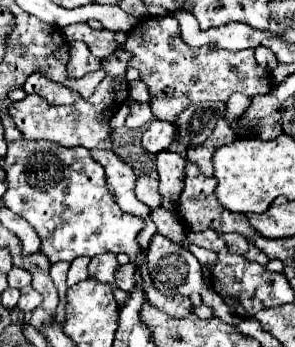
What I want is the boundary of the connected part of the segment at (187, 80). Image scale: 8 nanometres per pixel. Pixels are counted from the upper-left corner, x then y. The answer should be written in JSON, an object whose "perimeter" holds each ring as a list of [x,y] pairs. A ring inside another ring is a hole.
{"perimeter":[[[147,16],[147,18],[143,18],[127,34],[127,40],[123,42],[121,48],[125,48],[127,52],[133,54],[131,60],[129,60],[129,66],[131,68],[137,68],[139,74],[141,74],[141,80],[147,84],[147,88],[151,92],[149,106],[151,106],[153,116],[157,120],[173,122],[175,116],[181,110],[185,110],[189,104],[193,104],[193,102],[205,102],[205,100],[221,100],[221,102],[227,102],[227,98],[233,92],[241,92],[245,96],[257,96],[257,94],[271,92],[271,74],[255,62],[253,48],[239,50],[239,52],[231,52],[231,50],[223,50],[223,48],[215,48],[215,46],[191,48],[189,44],[185,44],[181,40],[179,24],[177,24],[177,20],[173,16]]]}

